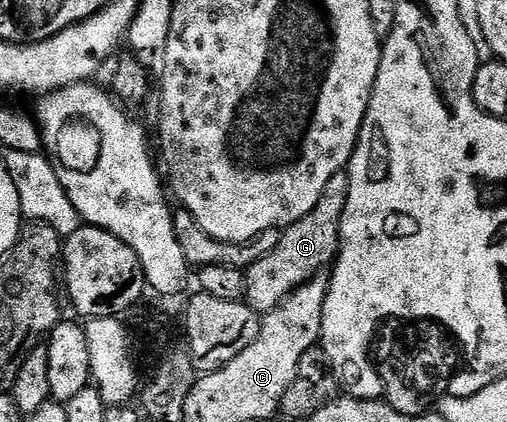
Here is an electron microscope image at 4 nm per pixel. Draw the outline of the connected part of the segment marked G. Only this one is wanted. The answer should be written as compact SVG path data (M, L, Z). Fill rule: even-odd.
M342 172L331 176L327 188L323 188L323 196L319 196L319 204L307 212L295 224L284 227L279 240L279 248L251 264L245 271L247 288L245 289L244 301L258 314L264 316L270 314L284 298L291 297L294 292L304 283L310 282L315 275L322 273L336 259L337 251L341 249L341 217L347 208L347 192L349 191L349 175Z

